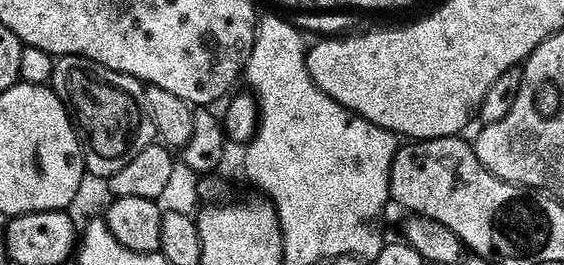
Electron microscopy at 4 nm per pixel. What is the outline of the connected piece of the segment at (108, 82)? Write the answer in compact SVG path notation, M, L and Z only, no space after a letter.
M78 54L60 55L53 63L51 88L65 104L81 140L85 168L101 180L108 180L127 160L154 145L155 131L145 107L145 86L130 74L120 74Z

